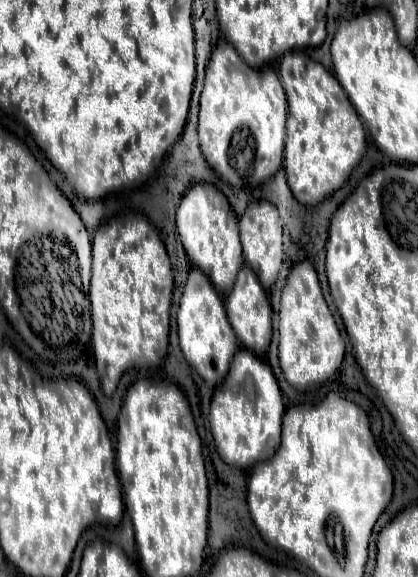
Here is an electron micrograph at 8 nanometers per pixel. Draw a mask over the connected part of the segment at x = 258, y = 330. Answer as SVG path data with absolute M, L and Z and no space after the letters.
M245 264L239 274L237 274L237 280L235 280L235 286L231 290L231 294L227 296L225 300L225 310L227 310L227 316L229 316L229 322L239 338L239 342L255 352L255 354L265 354L267 348L269 348L269 342L271 342L271 334L273 334L273 328L271 328L271 306L269 306L269 298L267 298L267 292L263 290L259 278L255 278L255 272Z

